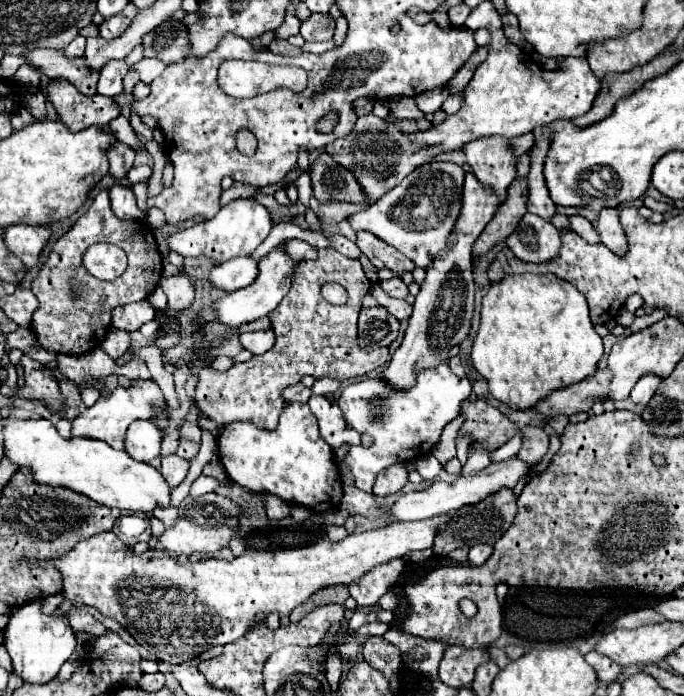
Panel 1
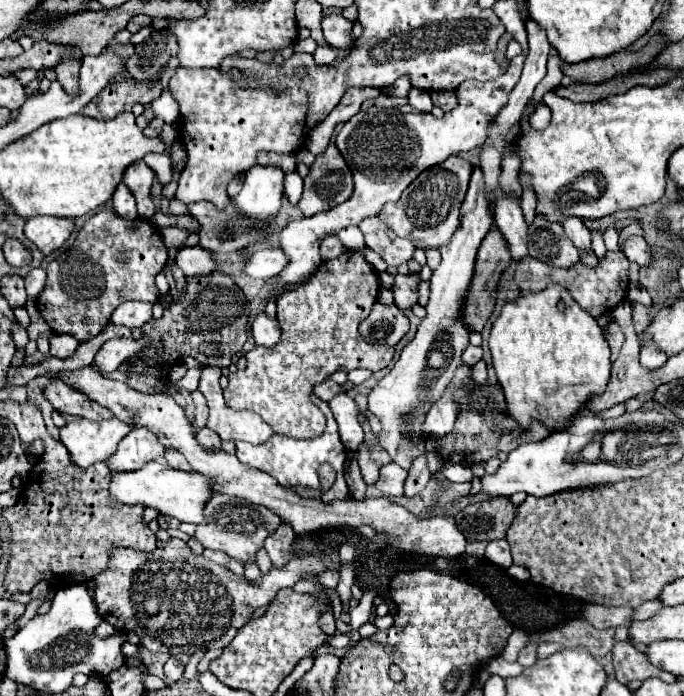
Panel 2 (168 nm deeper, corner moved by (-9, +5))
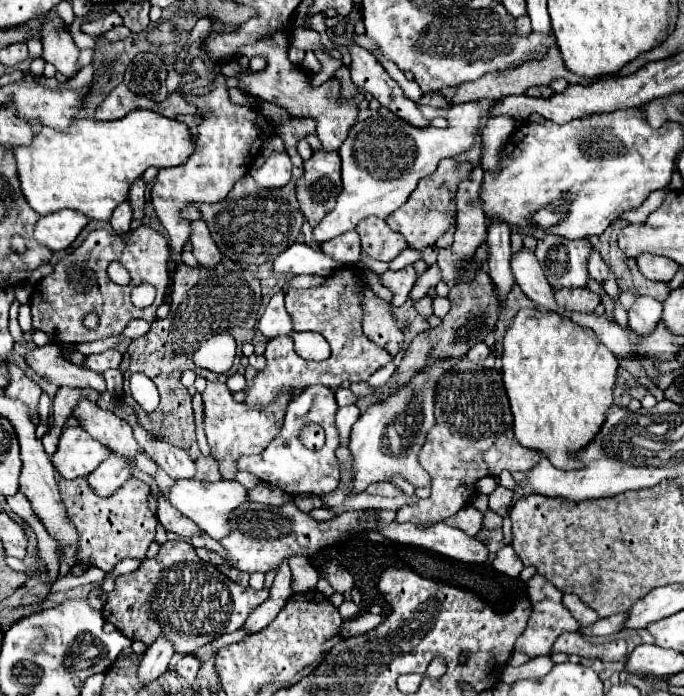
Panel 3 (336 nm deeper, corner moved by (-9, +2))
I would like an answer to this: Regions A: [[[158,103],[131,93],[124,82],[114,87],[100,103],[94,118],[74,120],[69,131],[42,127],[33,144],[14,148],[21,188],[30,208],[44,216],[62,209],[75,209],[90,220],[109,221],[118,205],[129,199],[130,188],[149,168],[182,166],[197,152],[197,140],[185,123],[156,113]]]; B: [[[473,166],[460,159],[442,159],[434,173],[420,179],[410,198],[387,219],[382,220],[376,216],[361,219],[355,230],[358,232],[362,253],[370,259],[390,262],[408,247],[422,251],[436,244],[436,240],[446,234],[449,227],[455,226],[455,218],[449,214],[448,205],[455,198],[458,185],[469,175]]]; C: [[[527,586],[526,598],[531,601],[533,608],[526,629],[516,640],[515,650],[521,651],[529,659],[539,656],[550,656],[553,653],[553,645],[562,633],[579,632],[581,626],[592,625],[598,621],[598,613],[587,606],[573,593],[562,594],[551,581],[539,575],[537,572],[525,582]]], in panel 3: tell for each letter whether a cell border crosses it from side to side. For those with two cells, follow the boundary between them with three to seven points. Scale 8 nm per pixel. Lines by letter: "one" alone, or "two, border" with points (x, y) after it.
A: two, border (153, 111), (137, 108), (113, 120), (102, 121), (94, 118)
B: two, border (385, 219), (401, 235), (408, 246)
C: two, border (563, 594), (561, 598), (562, 603), (581, 625)

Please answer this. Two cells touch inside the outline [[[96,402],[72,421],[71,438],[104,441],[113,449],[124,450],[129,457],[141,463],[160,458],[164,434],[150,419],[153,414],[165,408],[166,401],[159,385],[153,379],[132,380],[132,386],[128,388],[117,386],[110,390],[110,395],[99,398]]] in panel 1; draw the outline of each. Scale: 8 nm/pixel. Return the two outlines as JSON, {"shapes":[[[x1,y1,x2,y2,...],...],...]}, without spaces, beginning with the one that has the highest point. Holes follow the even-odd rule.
{"shapes":[[[153,379,132,380,132,386,128,388,117,386,110,390,110,395,99,398,96,402,72,421,71,438,104,441,117,450,124,450,125,432,130,422,150,420,153,414,159,413,166,406,163,393]],[[151,420,132,421,125,432,124,451,135,461,149,463,160,458,163,437]]]}

